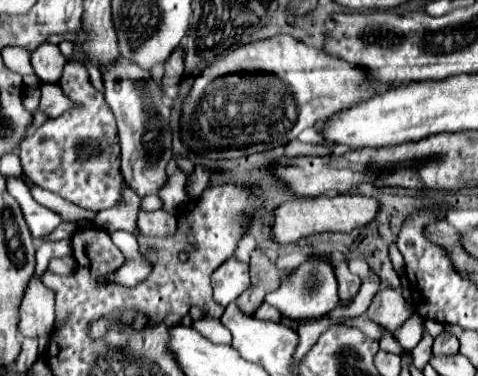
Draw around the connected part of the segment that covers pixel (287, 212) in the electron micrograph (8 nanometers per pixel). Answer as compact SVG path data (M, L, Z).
M338 195L338 197L310 197L302 201L292 201L276 209L276 221L270 231L272 239L278 243L292 243L300 237L322 233L322 231L342 231L348 233L364 223L368 223L376 215L376 201L360 195Z

